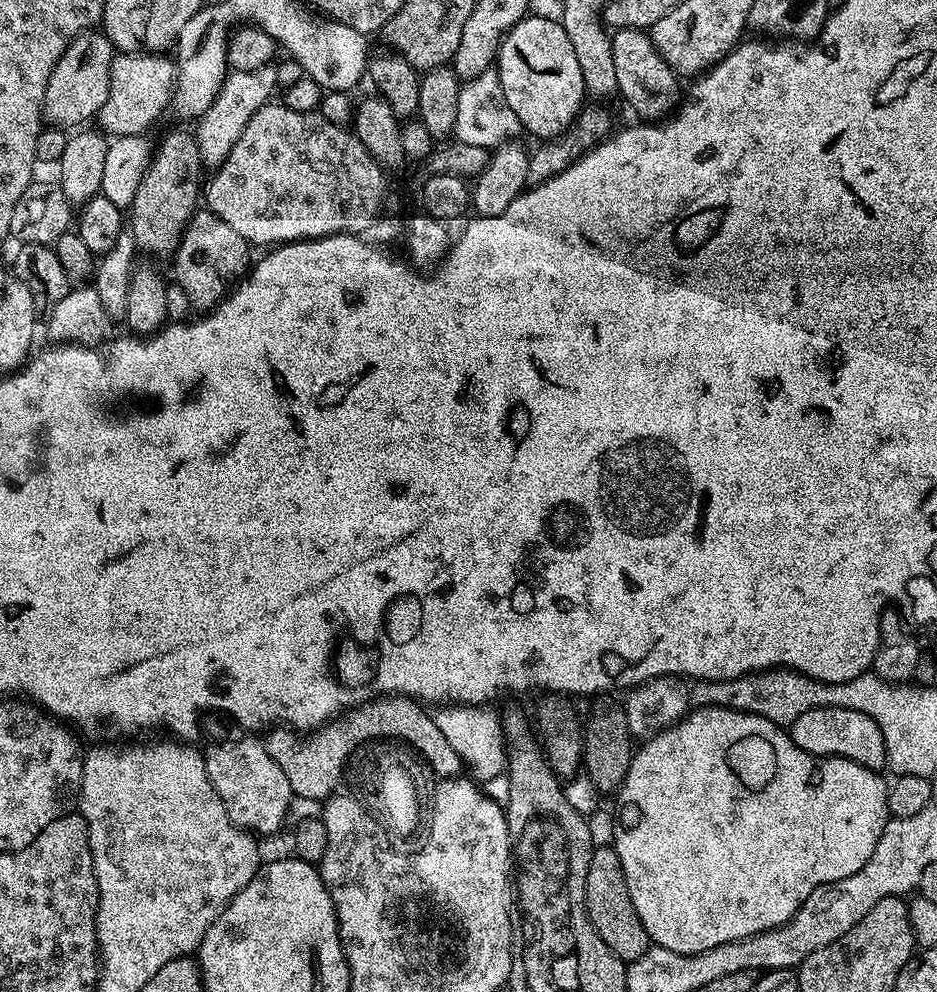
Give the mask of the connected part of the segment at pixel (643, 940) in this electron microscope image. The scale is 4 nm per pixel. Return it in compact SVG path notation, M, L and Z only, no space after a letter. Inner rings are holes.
M593 847L590 854L590 870L586 870L586 910L594 930L598 930L598 938L610 946L610 950L618 959L631 962L642 958L650 946L646 926L642 926L642 918L638 918L638 910L634 910L634 902L630 898L630 890L626 886L626 874L622 874L622 862L618 862L615 847Z

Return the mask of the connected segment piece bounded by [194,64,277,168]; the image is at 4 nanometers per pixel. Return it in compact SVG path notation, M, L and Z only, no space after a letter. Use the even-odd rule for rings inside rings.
M272 64L256 71L231 71L224 77L214 103L199 117L198 130L195 129L194 132L197 155L205 167L219 167L228 157L230 150L246 128L247 122L271 99L270 94L276 87L277 72L275 65Z

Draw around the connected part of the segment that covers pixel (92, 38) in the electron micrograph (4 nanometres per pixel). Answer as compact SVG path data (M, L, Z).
M100 30L83 32L69 44L62 58L58 58L50 74L50 82L46 82L42 116L51 127L72 130L88 122L83 120L91 116L92 119L99 117L102 102L106 102L106 94L110 90L113 55L111 42Z

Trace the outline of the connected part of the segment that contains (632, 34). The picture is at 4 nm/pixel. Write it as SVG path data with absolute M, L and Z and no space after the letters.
M618 28L611 33L614 56L614 78L616 92L644 122L660 122L672 115L678 107L682 88L676 85L677 73L665 60L661 59L652 37L647 31L638 28Z

